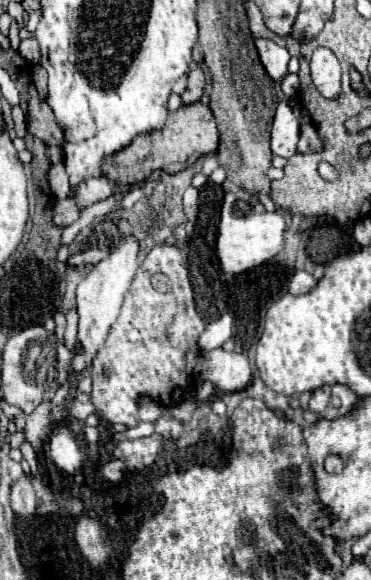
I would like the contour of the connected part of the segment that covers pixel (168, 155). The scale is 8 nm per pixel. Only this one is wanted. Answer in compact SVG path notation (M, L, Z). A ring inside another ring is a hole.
M191 103L179 107L175 113L169 113L163 129L141 133L131 141L131 145L107 157L107 161L101 167L101 173L117 187L129 189L147 181L149 175L157 169L165 173L179 173L187 165L193 165L201 155L215 153L217 145L219 145L219 135L211 109L203 103Z

